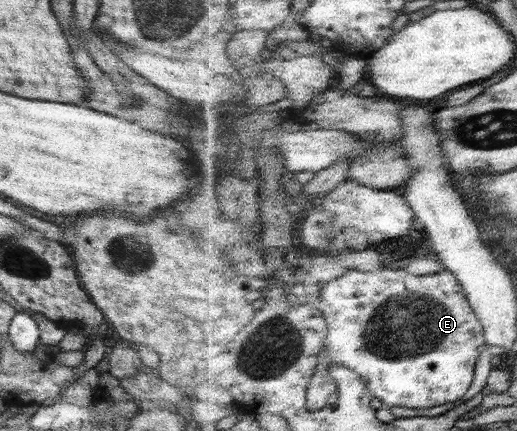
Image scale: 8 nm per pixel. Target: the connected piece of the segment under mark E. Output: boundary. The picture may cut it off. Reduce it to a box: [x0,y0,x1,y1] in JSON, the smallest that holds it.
[308,267,489,411]

